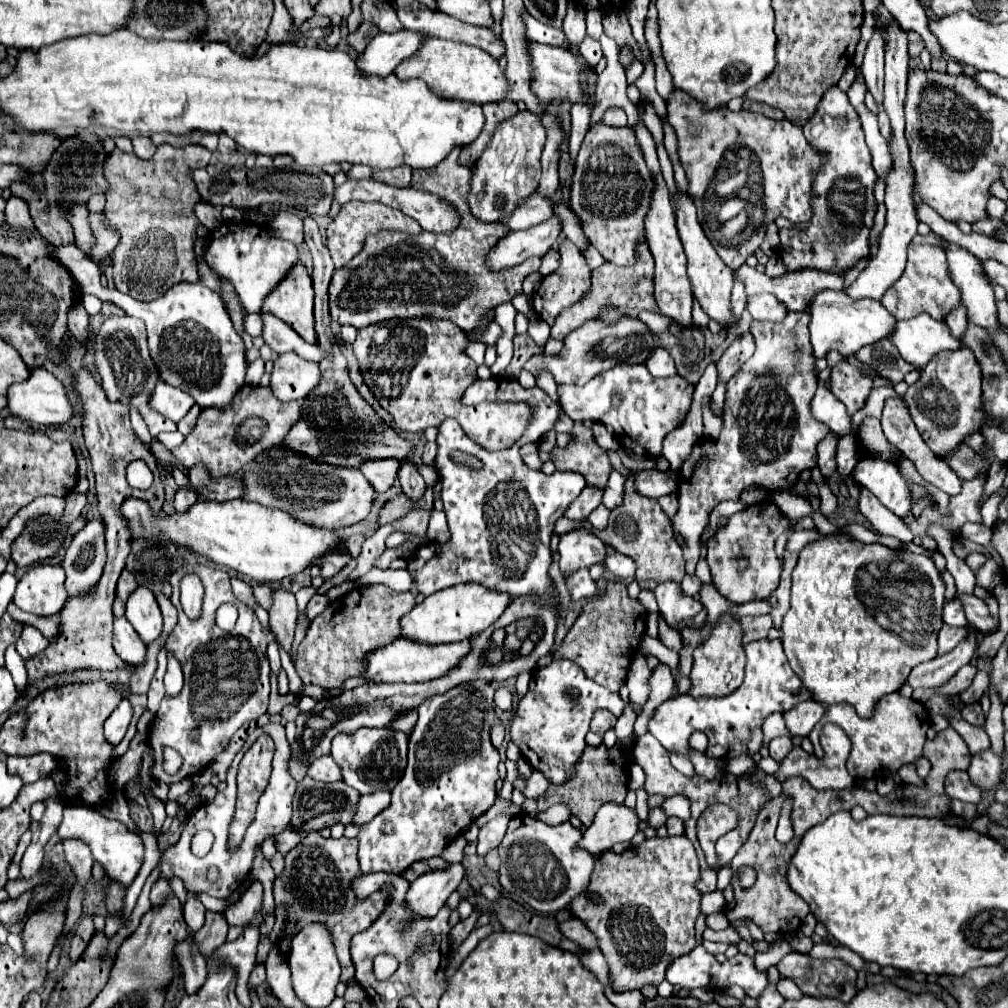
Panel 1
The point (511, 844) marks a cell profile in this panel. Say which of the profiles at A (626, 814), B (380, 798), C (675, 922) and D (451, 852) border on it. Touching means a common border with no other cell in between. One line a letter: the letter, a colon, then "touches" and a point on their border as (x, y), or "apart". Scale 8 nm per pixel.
A: touches (585, 847)
B: apart
C: touches (588, 881)
D: apart

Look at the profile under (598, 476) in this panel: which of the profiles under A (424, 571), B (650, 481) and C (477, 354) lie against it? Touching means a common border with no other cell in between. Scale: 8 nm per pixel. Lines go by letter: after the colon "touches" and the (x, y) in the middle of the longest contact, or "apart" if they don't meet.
A: touches (575, 472)
B: apart
C: apart

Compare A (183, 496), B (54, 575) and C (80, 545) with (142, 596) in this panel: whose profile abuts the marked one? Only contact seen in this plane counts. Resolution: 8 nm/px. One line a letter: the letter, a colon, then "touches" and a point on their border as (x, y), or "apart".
A: apart
B: apart
C: apart

